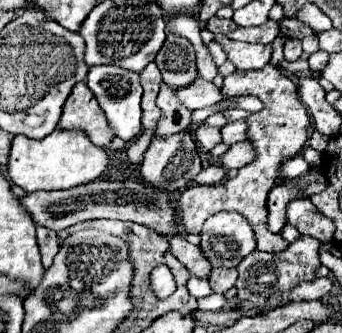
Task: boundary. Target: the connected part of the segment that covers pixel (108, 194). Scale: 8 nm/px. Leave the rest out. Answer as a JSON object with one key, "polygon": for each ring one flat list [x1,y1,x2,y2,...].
{"polygon":[[95,180,85,186,75,186,69,190,55,190,55,192,29,192,19,198,19,204,31,214,35,224,63,230,81,220,93,218,117,218,129,220,137,224,145,224,147,228,159,234,177,234,177,220,175,220,175,204,173,196,165,190,157,190,149,184,137,180]]}

